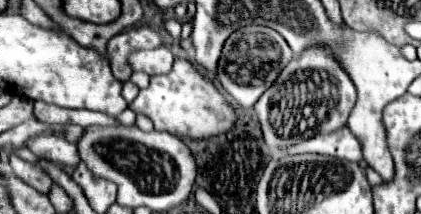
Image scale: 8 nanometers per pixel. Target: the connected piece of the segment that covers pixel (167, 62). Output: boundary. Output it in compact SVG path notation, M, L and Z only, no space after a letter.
M162 45L152 51L138 51L128 60L132 70L152 75L166 74L172 68L174 56L168 47Z

